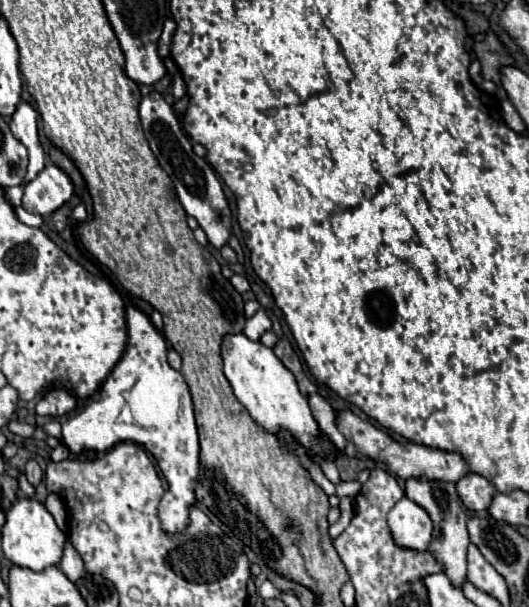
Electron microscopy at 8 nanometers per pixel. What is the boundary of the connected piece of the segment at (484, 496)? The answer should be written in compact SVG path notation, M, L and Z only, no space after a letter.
M469 473L467 477L459 479L455 485L457 485L459 497L463 499L465 507L471 509L471 511L489 509L493 495L497 493L493 483L487 481L483 475L477 475L477 473Z

